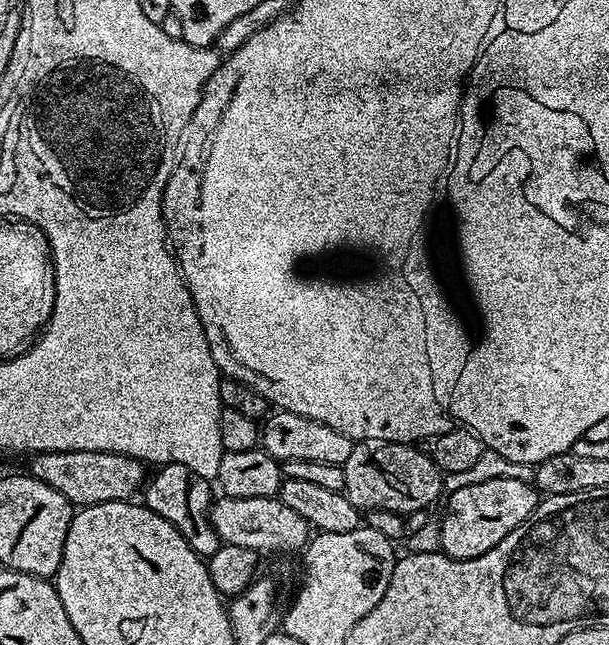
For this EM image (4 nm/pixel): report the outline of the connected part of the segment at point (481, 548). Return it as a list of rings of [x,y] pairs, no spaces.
[[[492,476],[489,480],[476,480],[452,492],[444,517],[440,520],[439,551],[452,560],[469,560],[486,554],[510,530],[514,530],[530,516],[538,503],[538,493],[531,483],[516,476]]]

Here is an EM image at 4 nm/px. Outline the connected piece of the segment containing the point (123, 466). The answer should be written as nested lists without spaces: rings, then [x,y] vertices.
[[[38,452],[31,460],[31,475],[46,482],[46,486],[54,486],[73,506],[131,501],[146,480],[146,468],[141,461],[117,452]]]

